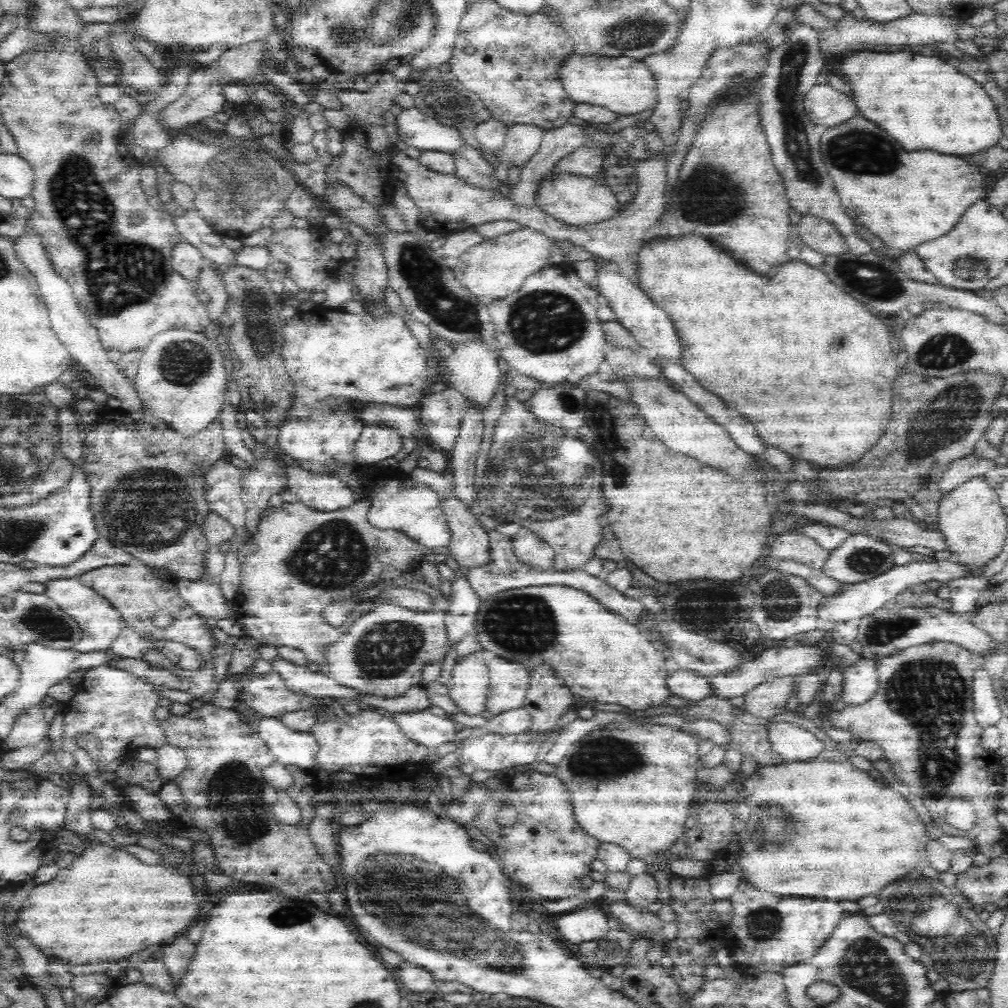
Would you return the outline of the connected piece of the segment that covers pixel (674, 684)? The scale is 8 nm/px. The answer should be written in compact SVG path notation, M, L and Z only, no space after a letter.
M676 670L665 678L670 694L684 700L698 700L709 695L709 680L686 670Z

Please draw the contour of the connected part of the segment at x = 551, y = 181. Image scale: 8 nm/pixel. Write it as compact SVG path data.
M554 166L548 169L548 172L542 176L539 181L538 190L534 195L536 204L550 216L566 222L566 224L585 225L605 221L621 209L621 205L615 199L613 191L604 184L590 176L581 176L574 172L567 172Z

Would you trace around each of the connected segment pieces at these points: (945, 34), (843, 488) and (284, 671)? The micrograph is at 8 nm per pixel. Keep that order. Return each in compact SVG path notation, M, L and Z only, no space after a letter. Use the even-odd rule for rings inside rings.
M913 12L910 16L889 23L876 23L872 20L864 21L858 18L846 18L846 20L838 21L837 26L820 32L820 49L822 49L822 56L830 58L834 54L850 50L850 48L858 43L868 43L871 45L946 44L946 42L956 42L960 38L960 28L964 24L962 16L948 16L936 12L934 14Z
M907 368L894 382L894 414L886 424L886 432L856 464L822 470L820 489L832 495L834 501L842 496L868 506L874 498L889 498L907 506L914 522L934 525L942 500L937 491L938 481L948 464L974 454L977 444L985 438L1000 414L996 400L1003 396L1006 380L1004 373L984 369L935 377L919 375Z
M282 658L272 666L274 672L281 678L284 688L292 694L316 699L326 696L355 699L356 691L340 686L333 678L322 672L311 672L304 666L296 666Z

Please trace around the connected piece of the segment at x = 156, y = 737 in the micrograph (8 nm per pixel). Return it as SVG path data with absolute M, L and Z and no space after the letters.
M100 666L86 672L84 677L75 683L76 694L66 704L63 712L63 749L60 760L66 768L68 777L72 775L94 775L93 764L78 743L78 736L96 736L102 745L102 759L106 765L115 758L130 759L138 748L152 746L159 748L168 741L163 728L163 720L156 716L160 706L162 692L150 681L128 672L125 669Z

